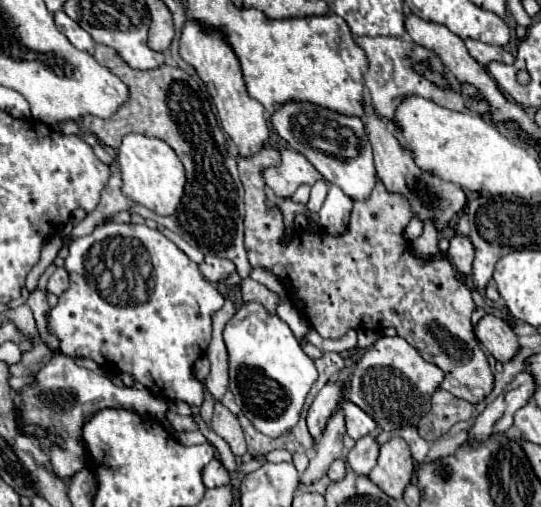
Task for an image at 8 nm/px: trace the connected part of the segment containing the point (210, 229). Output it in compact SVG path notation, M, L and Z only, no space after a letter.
M96 45L94 59L108 67L122 83L130 89L130 99L110 117L98 119L94 115L86 115L82 119L82 127L96 135L106 145L120 145L124 135L128 133L144 133L150 137L158 137L166 141L186 169L186 189L182 203L176 213L168 217L160 217L150 213L158 225L164 225L172 233L180 235L190 245L198 245L204 255L226 257L236 265L240 277L248 279L252 269L246 259L244 235L242 235L242 183L236 169L236 155L230 151L228 141L222 129L216 123L216 117L210 109L208 97L200 91L198 83L178 67L156 67L148 71L138 71L128 67L114 49Z

